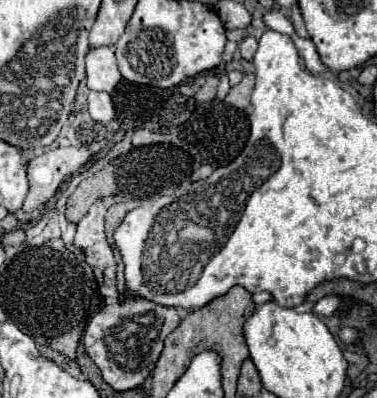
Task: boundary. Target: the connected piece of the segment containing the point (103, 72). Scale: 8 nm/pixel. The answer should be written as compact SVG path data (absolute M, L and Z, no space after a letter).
M99 47L89 51L85 59L87 87L93 91L111 93L121 81L113 47Z

